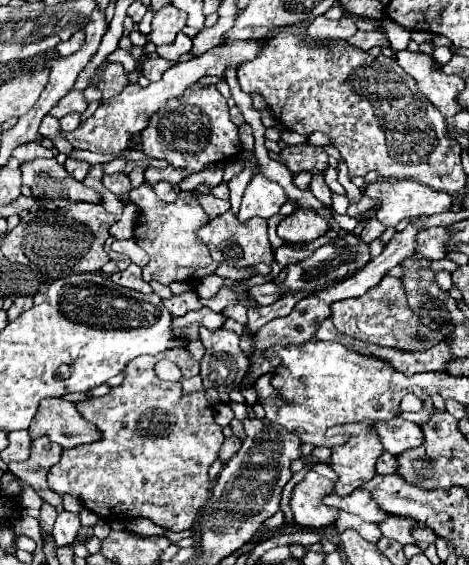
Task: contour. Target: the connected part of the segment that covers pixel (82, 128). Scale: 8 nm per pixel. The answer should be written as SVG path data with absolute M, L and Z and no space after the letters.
M230 42L226 46L218 46L218 48L212 48L208 50L206 54L198 56L198 58L192 58L190 62L180 62L180 64L174 64L172 68L168 68L162 76L162 80L158 82L152 82L150 86L142 88L140 84L128 84L118 96L114 98L108 98L108 100L102 100L98 110L94 112L94 116L90 116L88 120L84 120L74 132L70 134L64 134L60 132L74 148L80 148L80 150L90 150L90 152L100 152L100 154L120 154L122 150L128 148L128 140L132 134L136 132L142 132L146 126L148 126L148 120L150 116L164 108L166 102L170 98L176 98L180 94L184 94L184 90L198 82L202 76L222 76L224 68L228 66L240 66L242 62L248 62L252 60L260 48L262 48L264 42Z

